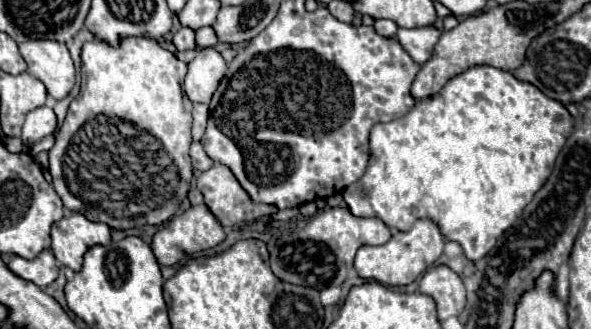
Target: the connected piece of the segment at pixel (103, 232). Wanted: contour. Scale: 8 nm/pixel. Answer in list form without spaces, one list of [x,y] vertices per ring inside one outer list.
[[[147,37],[123,39],[119,47],[109,47],[107,43],[93,39],[83,45],[81,63],[81,91],[71,101],[67,117],[55,137],[55,145],[49,151],[53,187],[63,201],[63,207],[73,211],[53,225],[51,251],[61,265],[73,271],[81,269],[83,255],[91,247],[111,243],[111,229],[127,231],[143,225],[163,225],[171,219],[187,197],[193,179],[189,157],[193,121],[191,101],[181,89],[187,65],[163,49],[155,39]]]

